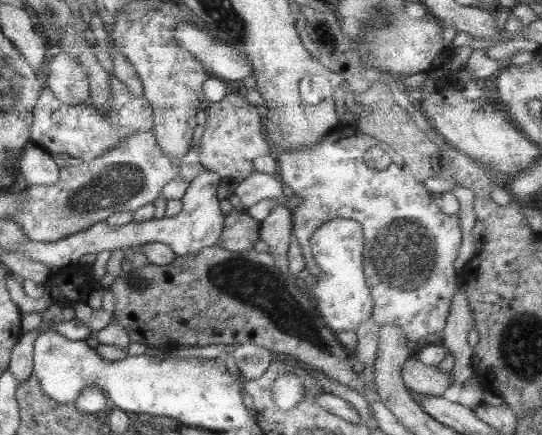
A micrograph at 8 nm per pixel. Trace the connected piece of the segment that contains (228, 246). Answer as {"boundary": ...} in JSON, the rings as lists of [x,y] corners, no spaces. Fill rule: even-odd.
{"boundary":[[[232,208],[223,216],[222,231],[215,245],[231,252],[252,250],[259,239],[259,221],[243,209]]]}

